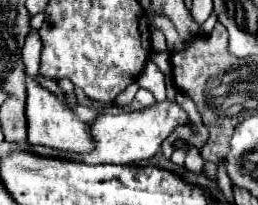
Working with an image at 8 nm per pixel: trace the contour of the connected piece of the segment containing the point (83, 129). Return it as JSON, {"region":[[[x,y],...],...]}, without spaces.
{"region":[[[26,78],[26,120],[28,120],[28,142],[30,144],[42,144],[42,146],[52,146],[58,150],[68,150],[68,152],[90,152],[94,148],[94,140],[88,134],[88,126],[72,114],[50,90],[42,88],[38,82],[32,78]]]}

